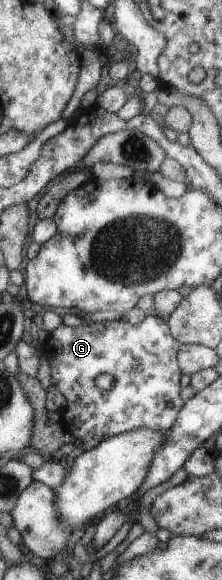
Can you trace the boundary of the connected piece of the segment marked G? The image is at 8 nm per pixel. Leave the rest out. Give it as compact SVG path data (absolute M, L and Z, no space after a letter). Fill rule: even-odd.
M146 314L138 324L122 320L101 320L82 323L77 327L58 325L51 330L43 347L39 348L47 356L50 369L50 383L66 399L66 406L60 411L60 421L74 439L79 439L83 451L94 448L104 439L128 432L132 429L149 428L166 432L175 421L181 409L179 398L179 369L176 353L180 343L170 334L165 318ZM100 373L111 375L115 381L114 389L99 390L93 379Z

